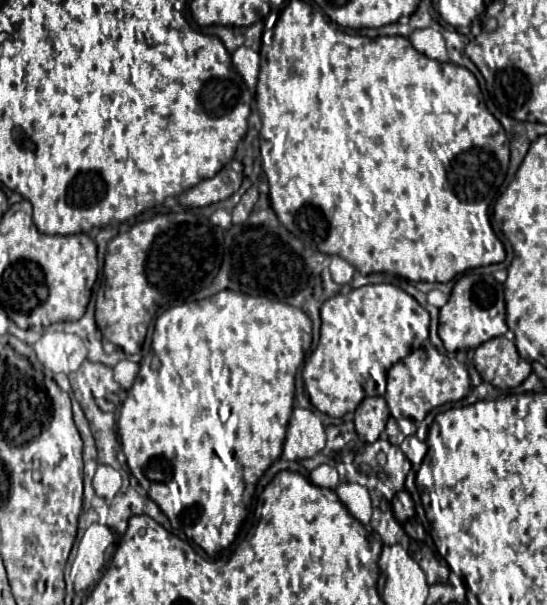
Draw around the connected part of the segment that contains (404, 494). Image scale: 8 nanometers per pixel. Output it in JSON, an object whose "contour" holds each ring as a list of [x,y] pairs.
{"contour":[[[405,489],[395,495],[391,501],[391,506],[395,518],[400,523],[404,524],[415,518],[413,499]]]}

